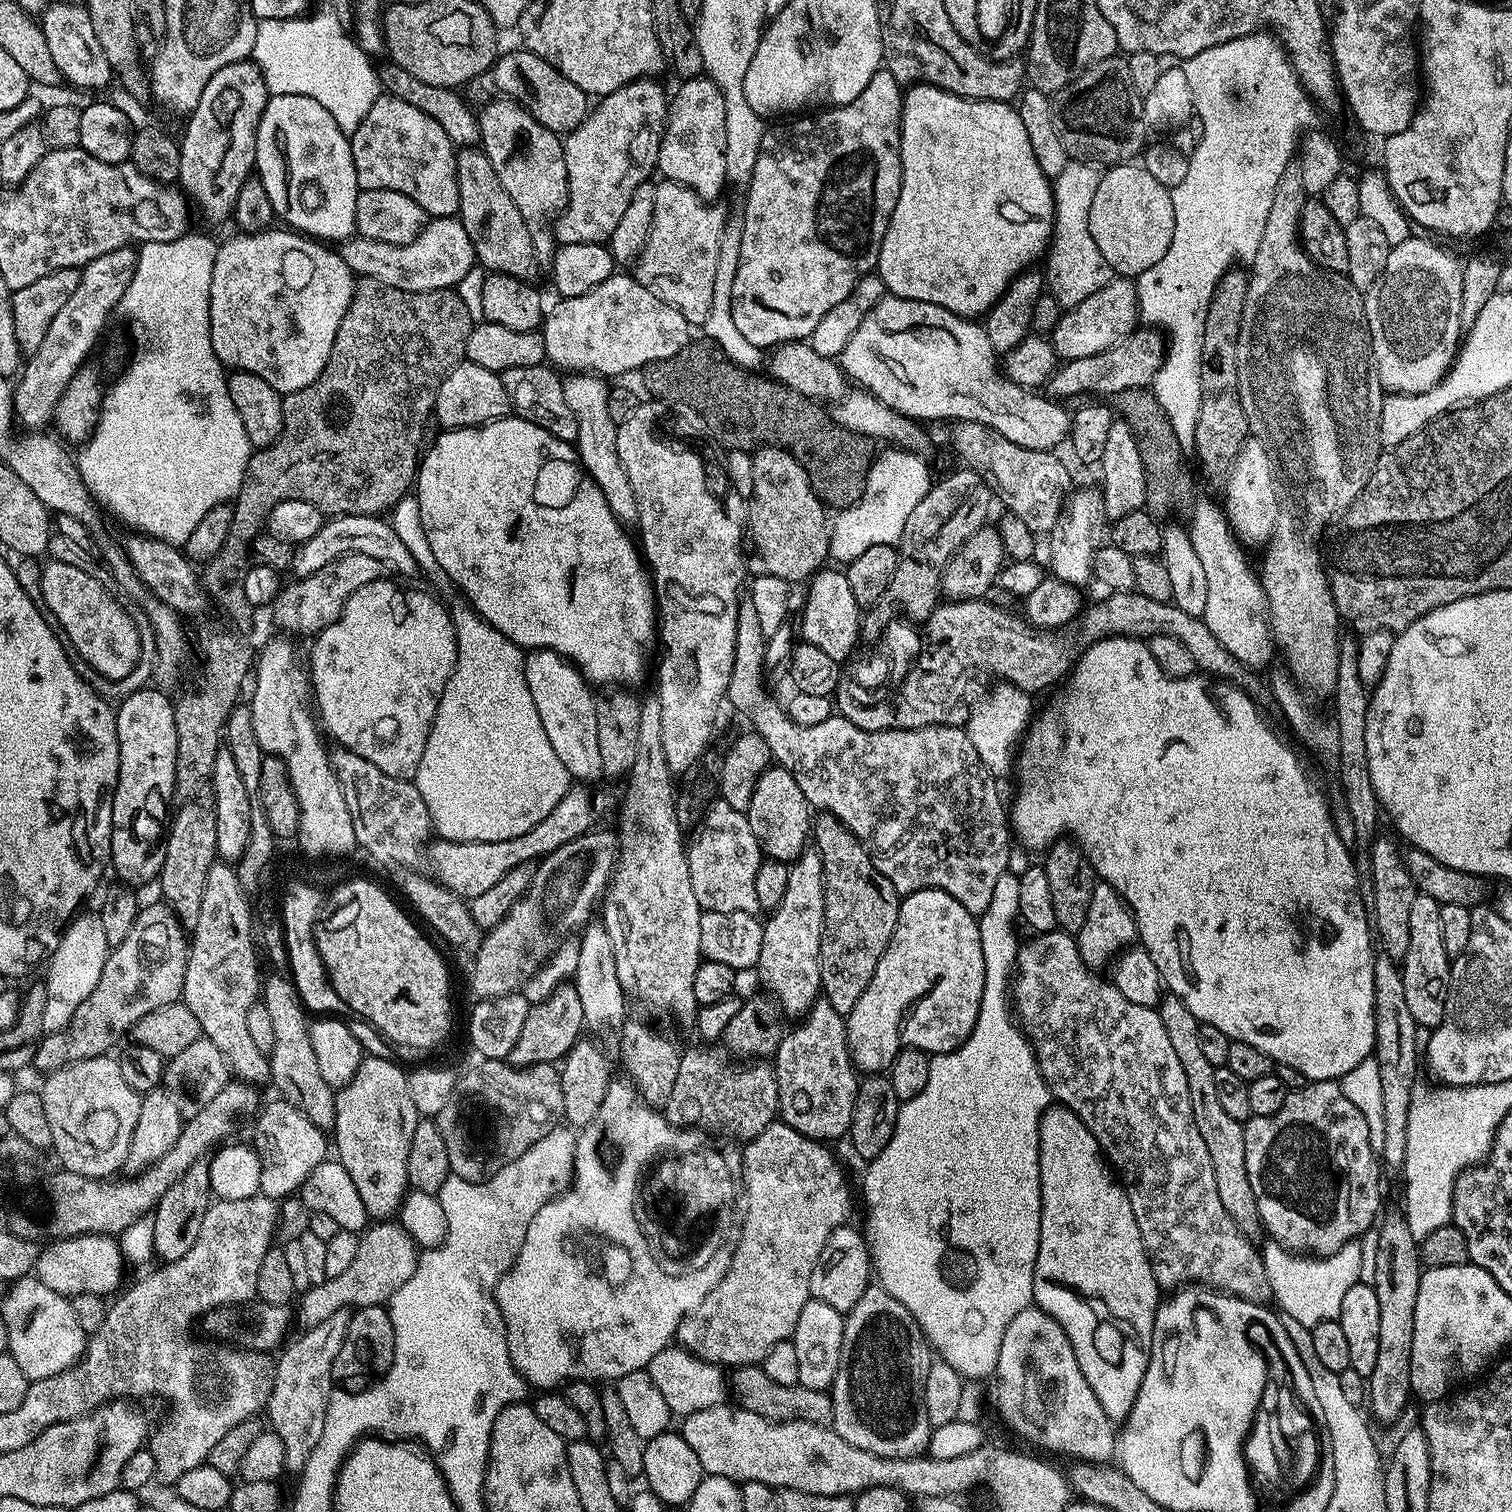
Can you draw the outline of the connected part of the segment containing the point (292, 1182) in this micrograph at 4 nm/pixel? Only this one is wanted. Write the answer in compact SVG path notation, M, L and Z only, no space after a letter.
M276 1098L273 1104L265 1103L255 1117L256 1141L254 1147L260 1156L262 1178L260 1192L277 1202L299 1193L300 1187L310 1178L314 1166L318 1166L329 1155L330 1140L325 1129L314 1126L302 1110L283 1098Z

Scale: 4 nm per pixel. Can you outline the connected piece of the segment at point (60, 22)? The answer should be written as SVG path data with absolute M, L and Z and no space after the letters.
M52 2L39 17L38 23L56 69L65 81L69 80L76 88L104 88L108 83L113 83L112 67L110 62L106 62L106 54L102 54L102 46L98 46L94 22L90 22L87 7L71 8L68 4Z

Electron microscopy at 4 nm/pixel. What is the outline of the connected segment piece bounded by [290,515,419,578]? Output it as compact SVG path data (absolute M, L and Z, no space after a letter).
M344 515L327 519L314 537L297 547L292 557L290 572L296 578L309 576L314 574L314 570L322 570L322 566L330 566L330 562L352 553L376 558L385 566L394 566L404 576L417 575L419 571L414 556L399 540L398 534L394 532L387 519L380 516Z

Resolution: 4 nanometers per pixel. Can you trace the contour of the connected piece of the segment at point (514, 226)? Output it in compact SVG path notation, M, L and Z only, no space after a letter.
M461 147L456 153L456 173L460 195L458 218L476 246L479 267L492 274L531 281L538 265L534 242L530 242L530 230L522 214L518 214L518 206L514 206L514 198L510 198L506 186L498 182L498 174L494 166L490 166L490 158L486 158L483 147Z

